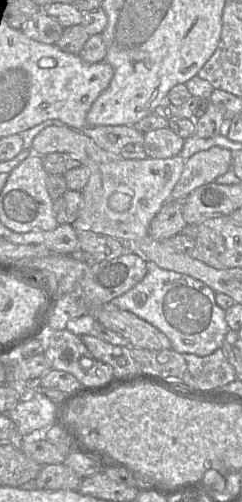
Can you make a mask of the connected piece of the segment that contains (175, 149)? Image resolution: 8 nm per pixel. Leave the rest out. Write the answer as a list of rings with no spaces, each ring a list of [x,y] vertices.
[[[159,128],[144,133],[143,150],[148,158],[166,159],[180,155],[184,139],[170,128]]]

